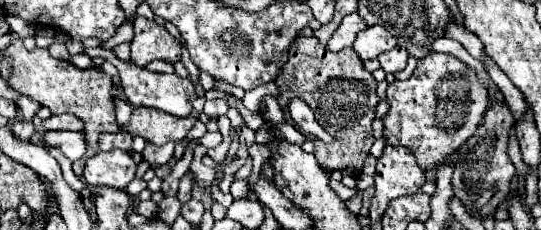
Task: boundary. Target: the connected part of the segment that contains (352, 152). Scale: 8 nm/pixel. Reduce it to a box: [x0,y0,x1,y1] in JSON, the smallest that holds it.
[275,37,379,177]

